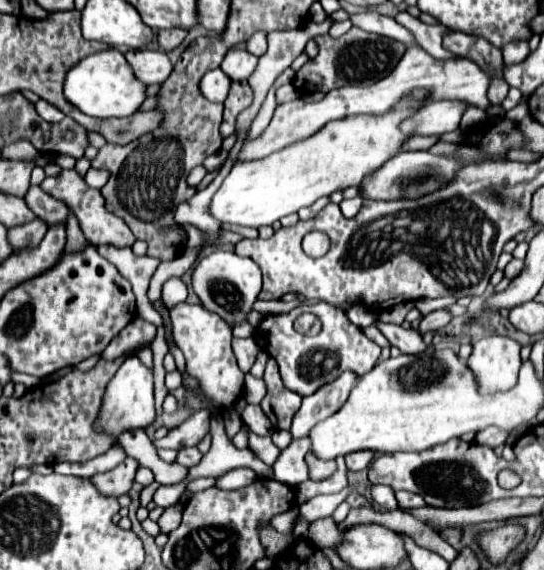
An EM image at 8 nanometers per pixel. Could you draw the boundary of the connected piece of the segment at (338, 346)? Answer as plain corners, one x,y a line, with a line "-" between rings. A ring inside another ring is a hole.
319,301
315,305
297,305
289,313
267,315
257,327
253,337
257,339
261,349
267,351
277,361
285,387
303,397
313,395
323,385
335,381
343,371
355,371
357,375
369,373
381,353
381,349
371,339
367,339
359,327
355,327
347,319
345,311
335,309
325,301
-
307,311
317,313
323,323
323,331
315,337
305,337
293,329
295,317

